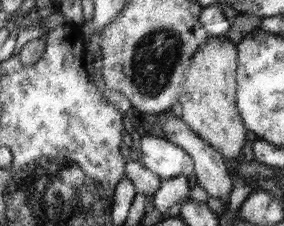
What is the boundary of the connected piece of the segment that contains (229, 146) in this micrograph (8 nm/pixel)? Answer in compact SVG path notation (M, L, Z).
M210 36L191 60L177 104L180 116L188 126L212 145L224 160L240 155L248 133L247 126L239 115L239 107L234 105L238 91L238 67L238 45L228 37Z

